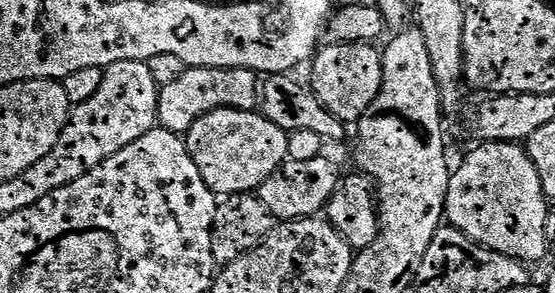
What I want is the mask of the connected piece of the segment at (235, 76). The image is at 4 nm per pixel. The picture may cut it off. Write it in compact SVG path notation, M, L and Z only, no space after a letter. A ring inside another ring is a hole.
M195 66L187 68L179 80L160 87L157 96L157 121L160 129L169 130L172 134L182 136L188 134L189 129L195 124L195 120L209 114L212 110L236 108L238 110L253 110L259 102L259 74L256 70L216 70L210 66Z

